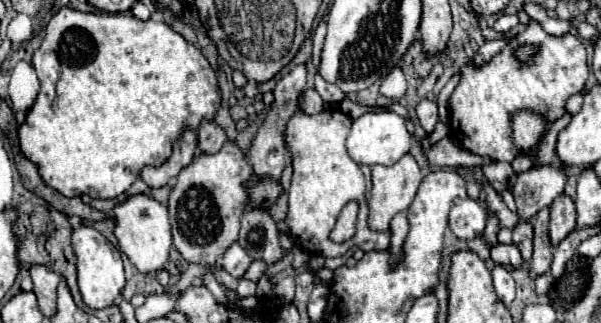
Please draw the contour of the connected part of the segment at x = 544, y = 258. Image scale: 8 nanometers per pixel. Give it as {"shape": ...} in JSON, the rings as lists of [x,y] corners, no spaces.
{"shape":[[[549,207],[541,209],[535,215],[535,239],[533,239],[533,259],[529,263],[529,275],[535,279],[541,273],[547,273],[551,267],[551,259],[553,259],[553,247],[549,243],[549,233],[547,233],[547,225],[549,225]]]}

